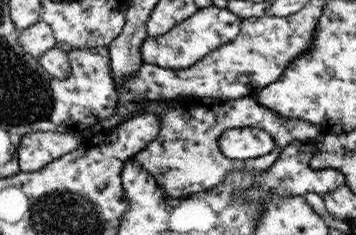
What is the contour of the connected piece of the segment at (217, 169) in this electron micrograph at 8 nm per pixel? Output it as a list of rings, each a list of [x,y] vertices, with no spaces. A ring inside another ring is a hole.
[[[256,96],[244,97],[231,101],[221,101],[216,97],[209,97],[206,101],[210,105],[210,114],[204,112],[204,114],[200,116],[200,112],[198,112],[198,114],[194,116],[194,110],[192,110],[190,115],[184,112],[180,114],[171,112],[166,114],[165,117],[160,117],[159,135],[156,136],[155,140],[152,140],[152,143],[147,145],[147,148],[144,148],[143,151],[133,156],[135,162],[141,168],[146,169],[151,176],[154,176],[158,183],[170,194],[170,197],[176,200],[216,188],[218,184],[224,183],[227,175],[233,171],[268,171],[276,164],[279,155],[294,142],[312,140],[316,138],[316,136],[319,136],[324,129],[323,126],[315,125],[302,119],[283,117],[276,111],[258,103]],[[244,127],[258,127],[267,134],[270,134],[275,141],[275,150],[271,154],[252,159],[250,162],[244,160],[231,160],[230,157],[222,152],[220,144],[221,135],[230,131],[230,128]]]

